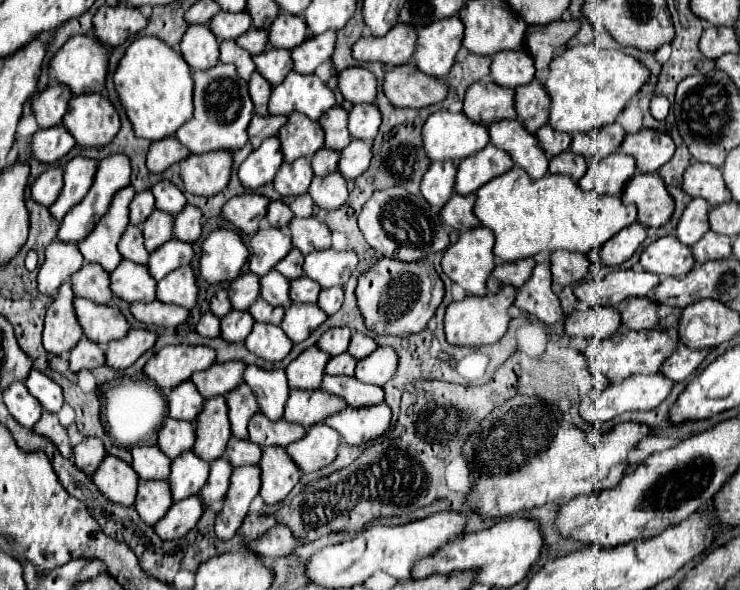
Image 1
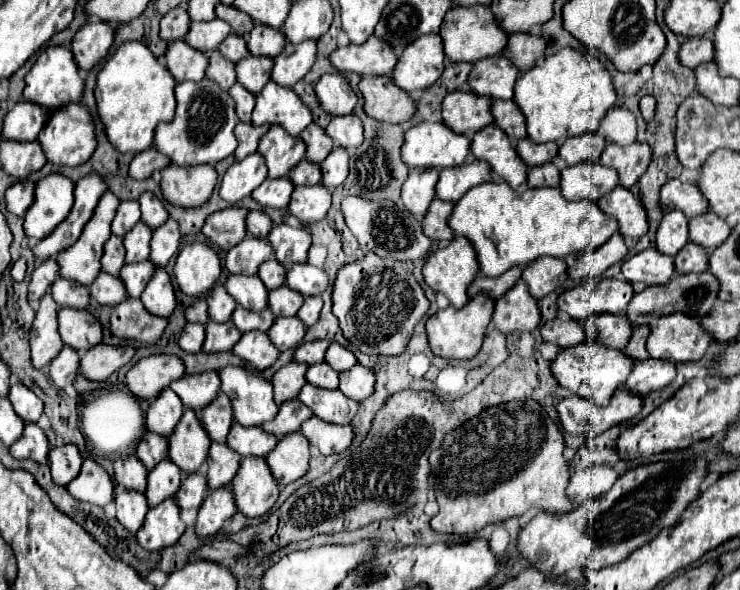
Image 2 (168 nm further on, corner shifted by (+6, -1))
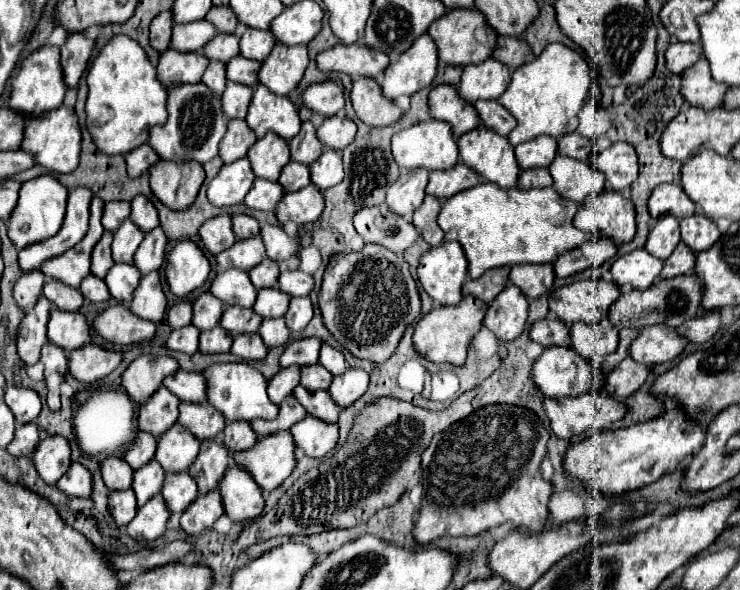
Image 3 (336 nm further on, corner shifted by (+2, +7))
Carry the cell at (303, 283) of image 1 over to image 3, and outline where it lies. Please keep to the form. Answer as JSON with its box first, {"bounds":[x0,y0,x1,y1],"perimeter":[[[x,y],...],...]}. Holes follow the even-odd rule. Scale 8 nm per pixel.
{"bounds":[254,288,292,318],"perimeter":[[[266,288],[258,290],[258,298],[254,304],[254,312],[258,312],[262,318],[280,318],[288,310],[292,296],[284,296],[278,288]]]}

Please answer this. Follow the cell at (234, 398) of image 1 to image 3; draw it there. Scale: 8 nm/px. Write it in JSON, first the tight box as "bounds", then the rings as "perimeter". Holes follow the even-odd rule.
{"bounds":[178,402,226,440],"perimeter":[[[182,402],[180,404],[180,416],[178,416],[178,420],[198,440],[212,440],[226,426],[224,416],[220,416],[220,412],[216,412],[216,408],[210,408],[210,404]]]}

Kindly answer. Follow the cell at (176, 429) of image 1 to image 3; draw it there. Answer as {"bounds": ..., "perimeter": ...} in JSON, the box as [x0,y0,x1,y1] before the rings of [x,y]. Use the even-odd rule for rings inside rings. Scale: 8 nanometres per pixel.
{"bounds":[124,432,156,468],"perimeter":[[[138,432],[136,440],[134,440],[134,446],[128,448],[124,460],[134,468],[142,468],[144,464],[148,464],[152,458],[154,458],[154,452],[156,450],[156,438],[150,434],[150,432]]]}

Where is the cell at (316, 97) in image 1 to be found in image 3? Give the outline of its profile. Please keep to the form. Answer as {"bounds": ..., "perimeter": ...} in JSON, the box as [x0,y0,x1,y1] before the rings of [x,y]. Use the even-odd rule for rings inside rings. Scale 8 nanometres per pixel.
{"bounds":[246,84,300,140],"perimeter":[[[258,84],[246,116],[248,126],[262,138],[266,132],[274,130],[278,136],[290,140],[300,132],[300,114],[288,96],[276,96],[268,92],[264,84]]]}

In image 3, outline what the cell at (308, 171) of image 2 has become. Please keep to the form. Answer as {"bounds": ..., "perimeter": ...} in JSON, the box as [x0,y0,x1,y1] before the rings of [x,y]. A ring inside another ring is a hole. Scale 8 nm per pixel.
{"bounds":[278,162,310,192],"perimeter":[[[288,162],[278,178],[278,182],[284,186],[286,192],[294,192],[300,190],[304,186],[310,184],[310,168],[306,164],[296,164],[296,162]]]}

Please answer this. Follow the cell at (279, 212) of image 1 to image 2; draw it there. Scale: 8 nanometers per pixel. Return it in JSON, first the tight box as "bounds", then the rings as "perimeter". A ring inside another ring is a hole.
{"bounds":[246,212,272,240],"perimeter":[[[248,212],[246,216],[246,230],[248,236],[264,240],[272,228],[272,220],[264,212]]]}

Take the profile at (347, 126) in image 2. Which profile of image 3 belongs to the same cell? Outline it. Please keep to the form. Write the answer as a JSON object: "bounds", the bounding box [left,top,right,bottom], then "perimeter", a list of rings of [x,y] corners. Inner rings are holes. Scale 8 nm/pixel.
{"bounds":[318,114,356,150],"perimeter":[[[336,114],[324,120],[324,124],[318,128],[318,138],[324,146],[330,146],[334,150],[346,148],[356,136],[356,124],[344,114]]]}

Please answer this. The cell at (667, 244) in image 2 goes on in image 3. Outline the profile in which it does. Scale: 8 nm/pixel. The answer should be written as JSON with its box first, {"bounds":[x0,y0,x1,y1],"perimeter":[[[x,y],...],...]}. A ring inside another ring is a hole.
{"bounds":[644,216,680,260],"perimeter":[[[662,216],[660,220],[656,220],[654,228],[650,230],[644,248],[652,256],[666,260],[672,254],[672,250],[678,246],[678,242],[680,242],[680,224],[676,216]]]}

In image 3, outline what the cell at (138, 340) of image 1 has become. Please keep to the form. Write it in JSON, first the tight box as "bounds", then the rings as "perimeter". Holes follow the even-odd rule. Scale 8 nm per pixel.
{"bounds":[70,344,122,382],"perimeter":[[[86,344],[70,352],[70,374],[78,382],[94,382],[108,376],[122,362],[122,352]]]}

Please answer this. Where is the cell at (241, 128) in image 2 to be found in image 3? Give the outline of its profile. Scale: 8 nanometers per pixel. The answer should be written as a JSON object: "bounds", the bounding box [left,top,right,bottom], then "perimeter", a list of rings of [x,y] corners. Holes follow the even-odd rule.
{"bounds":[220,120,256,164],"perimeter":[[[230,120],[228,132],[220,142],[220,158],[224,160],[224,164],[244,158],[254,142],[256,142],[256,134],[252,132],[252,128],[248,128],[246,120]]]}

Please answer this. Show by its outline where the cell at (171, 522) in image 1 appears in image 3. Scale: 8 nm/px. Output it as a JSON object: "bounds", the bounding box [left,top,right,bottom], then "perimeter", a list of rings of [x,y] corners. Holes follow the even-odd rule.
{"bounds":[128,496,172,542],"perimeter":[[[154,496],[142,508],[138,508],[136,518],[128,524],[128,534],[138,542],[154,542],[166,532],[170,516],[172,512],[168,512],[164,500],[160,496]]]}

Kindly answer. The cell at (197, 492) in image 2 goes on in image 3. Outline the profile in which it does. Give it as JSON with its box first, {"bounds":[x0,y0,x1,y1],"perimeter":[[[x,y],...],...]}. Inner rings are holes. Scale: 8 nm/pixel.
{"bounds":[160,472,198,514],"perimeter":[[[170,472],[166,474],[164,488],[160,494],[164,496],[172,514],[184,512],[184,508],[188,508],[188,504],[192,504],[192,500],[196,500],[198,496],[196,480],[192,480],[188,472],[178,472],[178,474]]]}

